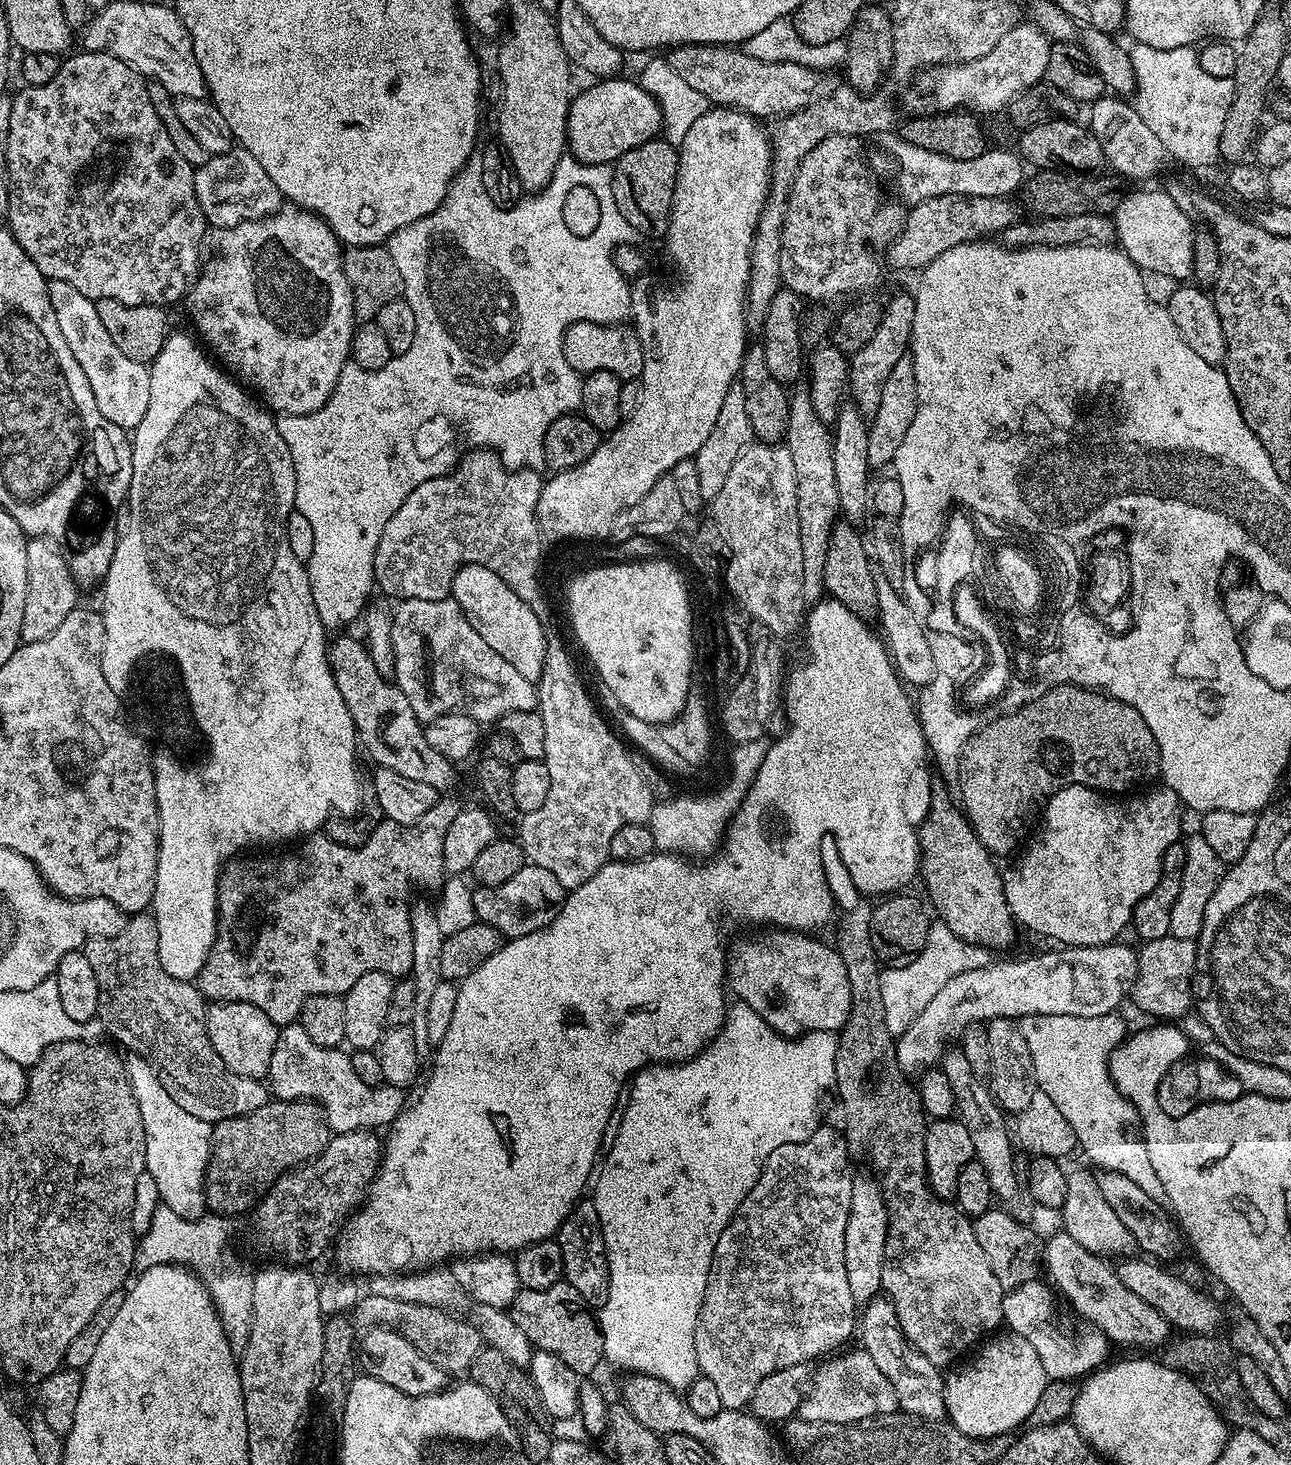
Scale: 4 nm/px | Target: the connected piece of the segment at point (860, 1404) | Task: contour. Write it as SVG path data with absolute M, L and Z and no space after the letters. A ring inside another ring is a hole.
M862 1350L848 1352L837 1360L829 1359L820 1373L815 1373L810 1387L800 1403L799 1419L810 1422L834 1422L835 1424L856 1424L859 1420L871 1420L897 1411L894 1386L878 1370L874 1358Z

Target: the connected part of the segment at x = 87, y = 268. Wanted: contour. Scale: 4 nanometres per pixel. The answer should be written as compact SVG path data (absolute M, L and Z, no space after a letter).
M77 51L77 56L69 55L61 63L58 74L54 74L46 86L21 87L20 93L12 96L10 106L10 130L6 138L6 158L8 159L8 214L6 227L12 237L30 254L30 262L42 270L44 279L66 282L74 286L86 298L101 300L114 298L126 306L169 306L185 299L192 283L200 277L202 255L200 243L204 240L206 221L202 214L202 206L198 206L198 194L194 194L194 165L186 162L182 154L178 154L174 142L170 142L170 134L166 134L166 126L162 126L162 118L158 118L158 110L154 110L154 102L150 102L148 84L145 77L135 72L130 64L122 62L105 52Z

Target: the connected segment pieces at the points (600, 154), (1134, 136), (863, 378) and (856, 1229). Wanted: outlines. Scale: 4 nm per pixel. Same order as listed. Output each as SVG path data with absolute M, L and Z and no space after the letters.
M597 79L585 92L577 91L571 97L566 148L583 164L611 165L622 154L661 135L663 118L658 102L635 79L620 79Z
M1115 94L1099 96L1090 105L1089 112L1092 113L1089 114L1088 120L1086 119L1087 127L1094 134L1094 138L1098 138L1107 167L1115 175L1131 182L1148 180L1163 170L1164 160L1169 159L1168 152L1162 142L1158 142L1158 134L1154 134L1154 130L1150 130L1146 122L1142 122L1138 110L1127 99Z
M915 295L896 296L889 304L883 305L882 322L878 322L878 330L874 330L874 338L862 346L862 350L851 353L848 369L850 385L850 400L856 409L866 418L871 418L878 410L878 402L882 402L882 386L890 370L905 359L912 342L912 327L914 326Z
M857 1175L850 1194L850 1218L846 1222L846 1278L857 1305L875 1299L881 1291L882 1266L888 1237L888 1211L879 1183L871 1175Z

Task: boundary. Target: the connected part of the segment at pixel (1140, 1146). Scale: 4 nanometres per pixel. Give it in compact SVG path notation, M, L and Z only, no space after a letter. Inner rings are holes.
M1050 1014L1023 1017L1018 1025L1030 1048L1037 1089L1045 1093L1054 1105L1058 1106L1059 1113L1066 1118L1071 1129L1074 1130L1079 1151L1084 1151L1097 1164L1097 1169L1122 1174L1123 1177L1130 1178L1130 1182L1137 1184L1146 1194L1150 1194L1150 1198L1163 1201L1165 1195L1162 1181L1158 1179L1158 1173L1146 1154L1143 1139L1128 1133L1128 1120L1137 1119L1136 1110L1122 1093L1116 1091L1116 1085L1112 1083L1112 1075L1108 1073L1108 1057L1125 1035L1124 1024L1118 1017L1119 1015L1113 1014L1098 1018L1074 1018L1066 1014Z

